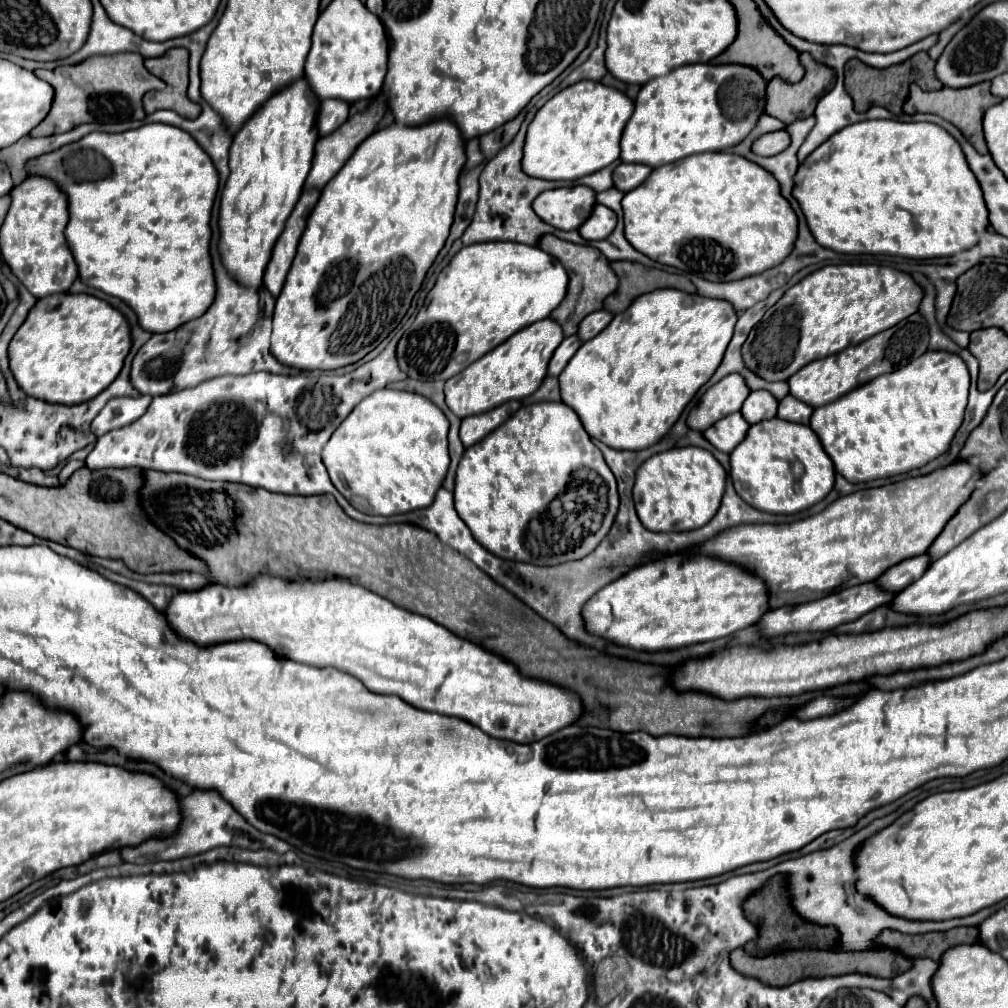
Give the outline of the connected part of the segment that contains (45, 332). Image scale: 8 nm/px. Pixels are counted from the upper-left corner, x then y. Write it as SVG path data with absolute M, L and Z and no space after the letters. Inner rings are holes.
M60 293L38 299L8 353L10 369L28 395L48 403L76 405L90 401L118 377L130 347L130 325L118 309L86 293Z

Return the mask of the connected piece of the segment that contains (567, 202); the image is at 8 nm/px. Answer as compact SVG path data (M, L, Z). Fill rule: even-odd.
M584 185L544 191L532 203L534 213L544 223L564 231L578 229L590 217L592 207L594 207L594 193Z

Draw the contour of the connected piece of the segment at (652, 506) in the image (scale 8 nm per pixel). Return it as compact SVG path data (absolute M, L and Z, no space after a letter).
M674 447L652 455L636 473L636 513L650 531L692 531L706 525L718 511L726 489L726 471L702 447Z

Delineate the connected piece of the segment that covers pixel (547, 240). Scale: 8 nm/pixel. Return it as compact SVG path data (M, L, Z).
M546 235L540 245L538 245L542 251L550 253L552 257L560 259L562 265L566 267L568 271L568 277L570 277L570 289L568 289L568 297L560 303L560 307L556 311L552 311L552 319L558 321L564 329L564 335L574 335L578 331L578 325L580 321L590 315L592 311L600 311L604 307L604 299L616 291L618 287L618 277L614 275L612 267L608 265L610 261L594 251L592 247L584 247L584 245L574 245L574 243L568 243L568 241L562 241L562 239L556 239L552 235Z

